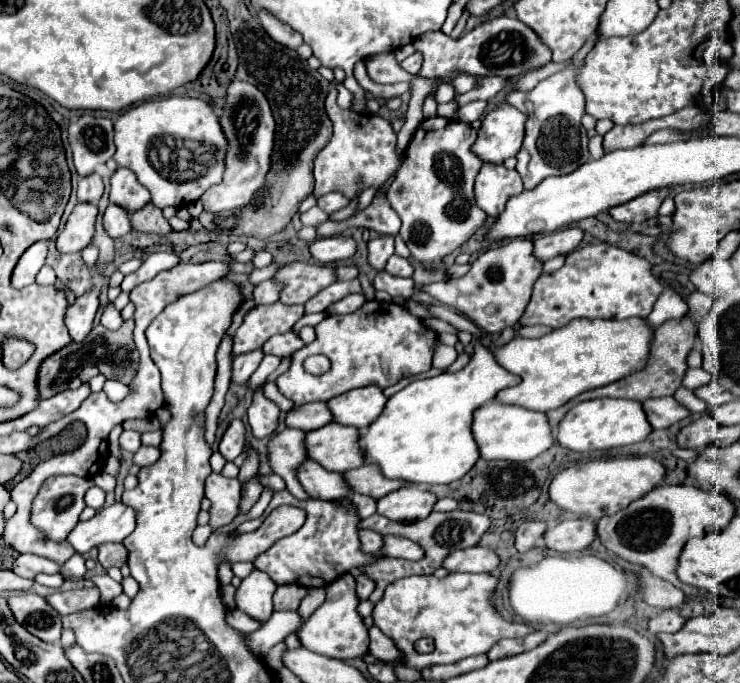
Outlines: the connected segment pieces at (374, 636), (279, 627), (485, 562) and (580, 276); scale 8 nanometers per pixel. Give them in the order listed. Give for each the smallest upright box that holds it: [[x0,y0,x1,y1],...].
[[369,626,401,662],[249,612,301,658],[443,546,499,572],[519,244,667,328]]

